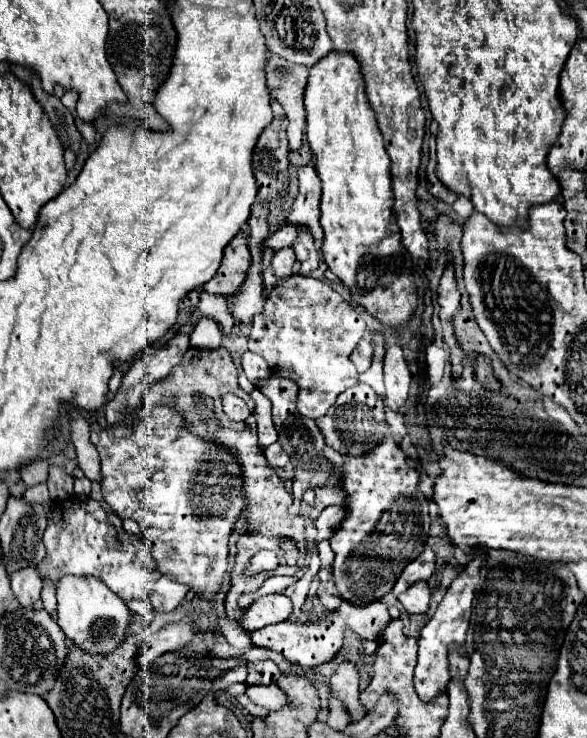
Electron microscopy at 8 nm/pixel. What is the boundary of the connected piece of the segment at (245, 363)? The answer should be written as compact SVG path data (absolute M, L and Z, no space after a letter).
M245 351L245 353L239 357L239 361L241 361L241 369L245 371L245 375L247 375L247 379L249 379L251 383L255 383L255 379L261 379L263 375L271 375L271 369L267 367L265 359L263 359L261 355L257 355L257 353Z

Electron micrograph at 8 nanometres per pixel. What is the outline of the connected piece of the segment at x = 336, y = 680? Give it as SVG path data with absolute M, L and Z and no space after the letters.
M343 661L337 665L335 673L331 675L331 689L343 699L343 703L349 709L349 715L353 721L361 721L367 713L359 699L359 671L357 663L353 661Z

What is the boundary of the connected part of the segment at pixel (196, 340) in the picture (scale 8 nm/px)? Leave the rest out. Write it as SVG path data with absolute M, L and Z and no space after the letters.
M199 319L191 331L191 347L209 347L213 343L213 321Z

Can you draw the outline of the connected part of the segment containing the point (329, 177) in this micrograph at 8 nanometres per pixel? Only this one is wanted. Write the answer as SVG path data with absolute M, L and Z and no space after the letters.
M329 51L329 55L325 55L323 59L319 59L311 69L309 69L309 79L307 79L307 85L305 85L305 111L307 111L307 139L309 139L309 147L311 147L311 153L315 157L315 169L317 169L317 175L321 179L321 227L325 231L325 237L323 237L323 259L325 263L329 265L329 269L343 281L345 287L349 287L351 291L351 297L355 303L363 305L373 317L377 317L383 325L387 327L397 327L397 325L403 325L409 321L413 309L417 307L417 289L415 289L415 279L413 279L413 261L411 261L411 255L407 255L407 249L401 245L401 233L399 233L399 225L397 225L397 219L395 219L395 211L393 211L393 189L391 189L391 165L389 165L389 155L385 151L385 145L383 145L383 137L381 137L381 131L377 127L377 119L375 119L375 111L371 109L371 103L365 95L365 81L363 81L363 75L361 75L361 67L357 63L357 59L351 55L351 53L345 53L345 51Z

